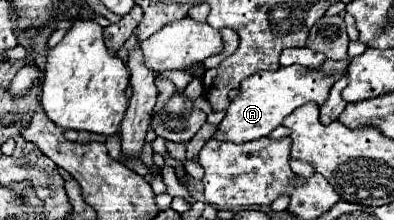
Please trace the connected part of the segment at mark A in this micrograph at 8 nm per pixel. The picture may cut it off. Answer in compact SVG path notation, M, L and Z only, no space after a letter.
M301 65L279 67L277 71L255 73L255 75L247 77L241 83L241 93L227 107L225 117L219 123L213 139L233 141L233 143L245 143L245 141L253 141L253 139L267 137L297 107L301 107L301 105L305 105L309 101L315 101L317 105L323 105L325 99L329 97L331 85L339 77L341 75L325 77L325 75L321 75L319 69L305 69Z

